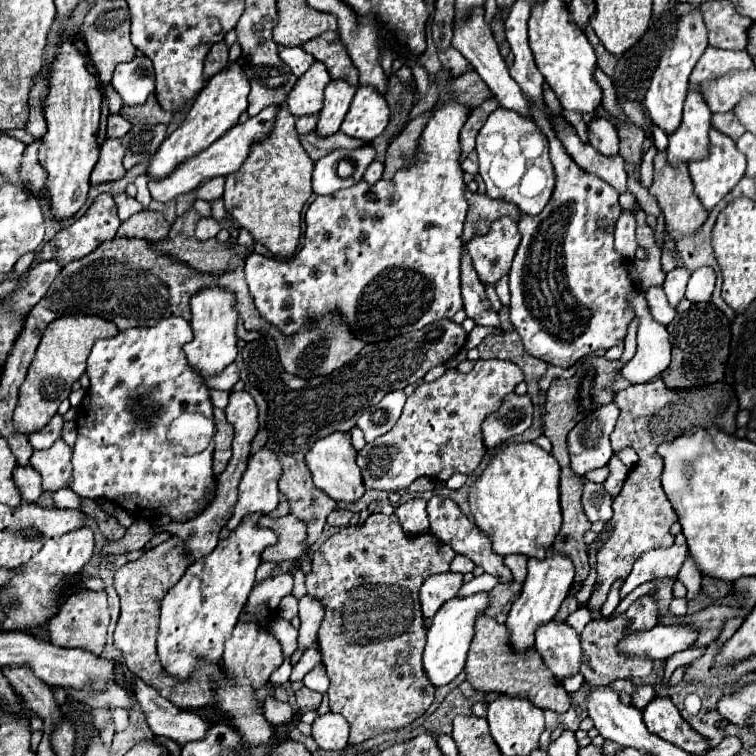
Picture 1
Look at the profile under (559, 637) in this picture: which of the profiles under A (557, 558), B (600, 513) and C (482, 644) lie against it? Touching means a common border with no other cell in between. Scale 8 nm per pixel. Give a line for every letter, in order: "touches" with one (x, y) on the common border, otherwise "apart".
A: touches (538, 627)
B: apart
C: touches (545, 663)

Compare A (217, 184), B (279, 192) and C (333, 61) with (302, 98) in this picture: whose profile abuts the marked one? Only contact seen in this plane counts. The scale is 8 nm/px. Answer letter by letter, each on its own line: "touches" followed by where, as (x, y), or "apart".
A: apart
B: touches (290, 111)
C: touches (325, 67)

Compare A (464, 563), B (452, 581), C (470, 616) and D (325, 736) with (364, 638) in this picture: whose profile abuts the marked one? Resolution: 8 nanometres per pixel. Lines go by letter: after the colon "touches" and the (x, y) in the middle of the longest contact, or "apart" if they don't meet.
A: touches (451, 562)
B: touches (419, 596)
C: touches (422, 660)
D: touches (347, 723)

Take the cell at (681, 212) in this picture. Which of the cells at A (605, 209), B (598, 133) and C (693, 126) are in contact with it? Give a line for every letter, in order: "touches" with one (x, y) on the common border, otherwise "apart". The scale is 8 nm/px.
A: apart
B: apart
C: touches (672, 163)

